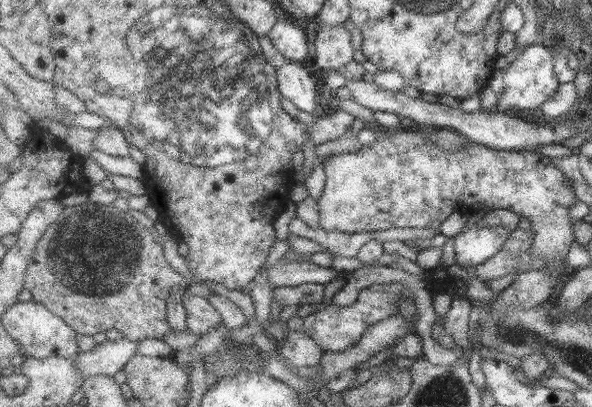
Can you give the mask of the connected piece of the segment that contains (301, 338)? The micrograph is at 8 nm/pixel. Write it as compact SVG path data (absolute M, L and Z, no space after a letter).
M288 331L287 338L279 345L280 356L287 367L314 367L321 364L324 351L306 333Z

